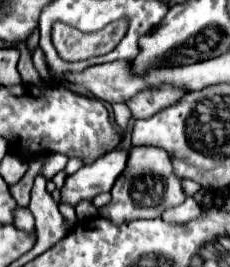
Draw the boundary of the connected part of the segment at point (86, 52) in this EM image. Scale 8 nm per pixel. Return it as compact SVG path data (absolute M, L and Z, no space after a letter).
M63 22L53 26L53 44L63 60L83 60L111 52L127 32L127 22L111 22L105 30L83 34Z

